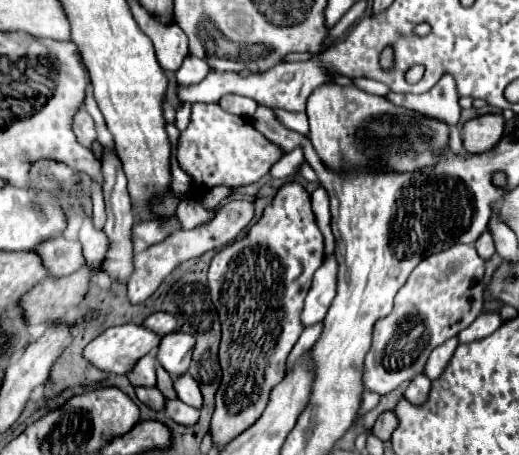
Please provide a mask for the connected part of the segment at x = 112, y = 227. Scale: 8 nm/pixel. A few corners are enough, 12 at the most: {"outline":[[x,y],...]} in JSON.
{"outline":[[104,149],[108,251],[102,271],[134,271],[132,201],[120,159]]}

